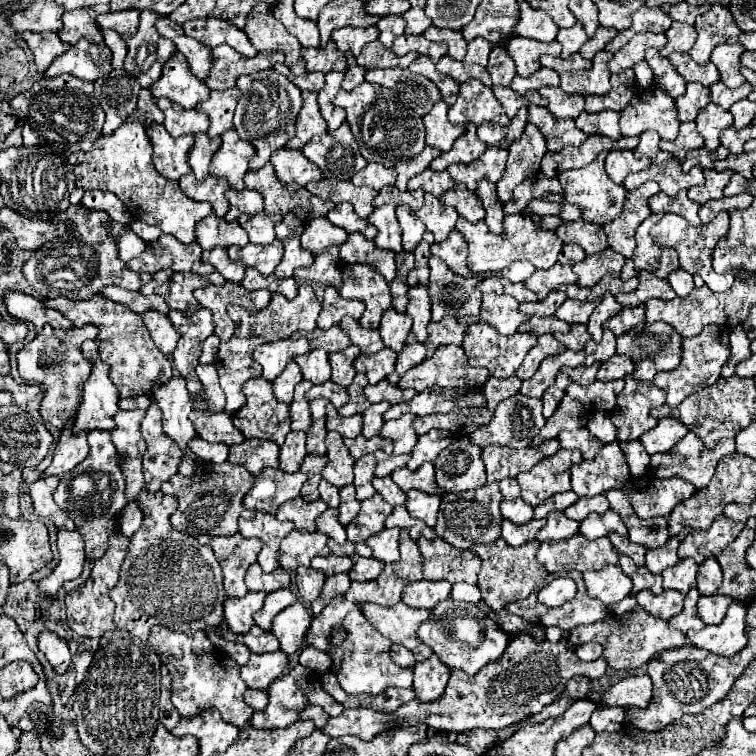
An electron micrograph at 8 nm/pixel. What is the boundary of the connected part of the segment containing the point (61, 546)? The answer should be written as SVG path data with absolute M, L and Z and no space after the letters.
M58 530L58 554L60 554L60 562L54 568L54 572L40 580L40 590L48 596L56 596L58 588L80 576L82 566L86 562L86 554L84 554L84 542L80 538L78 530Z

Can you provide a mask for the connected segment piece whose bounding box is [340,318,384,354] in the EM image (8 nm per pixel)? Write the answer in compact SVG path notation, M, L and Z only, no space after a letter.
M344 318L340 322L340 326L350 336L352 344L356 344L364 354L376 354L384 348L384 342L382 342L378 330L364 330L362 326L358 326L358 320L354 320L354 318Z

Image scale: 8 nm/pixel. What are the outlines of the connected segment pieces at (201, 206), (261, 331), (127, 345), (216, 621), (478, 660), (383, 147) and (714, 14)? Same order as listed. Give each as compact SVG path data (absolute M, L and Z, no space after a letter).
M124 122L112 136L100 136L92 150L72 154L70 164L74 166L78 188L98 188L102 192L116 194L132 216L150 226L158 226L164 234L172 234L184 244L196 240L196 224L212 212L208 202L196 202L184 196L176 180L156 174L152 164L152 146L140 122Z
M302 284L298 288L298 296L294 300L286 300L282 294L272 294L270 304L264 310L256 312L256 314L250 314L248 310L244 310L242 306L236 306L236 304L228 306L228 314L230 314L232 322L236 324L236 330L234 330L234 336L228 342L220 342L220 350L218 350L218 356L216 356L214 364L218 368L220 386L226 394L224 412L232 416L246 402L246 398L242 394L244 382L250 380L250 378L262 376L262 368L252 362L252 352L262 344L290 338L290 334L296 332L296 330L304 330L304 332L314 330L316 328L316 318L320 314L320 302L316 300L316 294L314 294L312 286Z
M94 294L90 300L82 300L82 302L74 302L70 298L48 298L42 302L48 308L60 310L70 322L74 322L74 326L82 326L86 322L92 322L94 326L98 326L100 358L112 366L110 380L120 390L120 398L146 394L152 386L156 386L160 382L168 382L170 370L172 370L168 358L154 346L154 342L148 334L148 328L142 322L142 316L128 310L128 306L112 302L112 300L104 298L102 294Z
M140 490L138 504L144 512L144 522L140 530L130 538L128 554L122 562L122 574L118 584L110 590L110 598L116 602L114 612L114 624L120 630L126 630L134 634L140 640L146 640L152 626L168 626L168 630L180 630L186 634L206 630L206 628L218 628L224 622L224 610L222 604L226 600L224 586L222 586L222 568L214 556L214 550L210 546L200 544L194 536L178 532L170 524L170 516L176 512L176 498L158 492Z
M452 598L438 602L438 606L432 608L432 618L428 618L426 622L420 624L418 628L418 640L428 644L428 648L432 648L432 652L450 668L458 668L462 672L466 672L468 676L474 676L482 666L486 666L488 662L494 662L502 656L502 652L508 646L508 634L504 634L498 624L488 618L480 608L466 608L462 602L456 602Z
M362 82L356 90L340 90L334 104L346 110L348 124L360 146L360 154L364 154L368 162L380 162L386 168L396 168L400 162L408 162L408 158L416 156L426 146L422 118L388 88Z
M712 6L696 18L696 34L698 38L690 50L690 56L694 62L706 64L718 44L726 42L730 36L740 36L742 30L736 26L726 6Z

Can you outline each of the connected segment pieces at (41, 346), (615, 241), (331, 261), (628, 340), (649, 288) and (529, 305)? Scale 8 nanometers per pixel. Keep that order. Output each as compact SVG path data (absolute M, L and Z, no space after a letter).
M46 330L38 334L32 342L26 342L24 348L18 352L18 372L24 380L40 384L46 392L40 404L42 420L56 426L58 430L64 428L64 424L76 414L80 400L82 400L82 386L88 380L92 370L92 364L82 358L82 352L78 346L72 346L68 342L60 342L60 338L54 336L54 330Z
M650 182L650 184L652 186L642 186L634 192L630 192L626 196L622 214L604 226L610 248L614 252L620 252L626 258L630 258L636 248L636 242L634 242L636 228L652 214L648 208L648 198L660 190L656 186L656 182Z
M332 246L324 252L320 252L314 260L312 266L308 268L300 268L294 272L294 278L298 280L304 280L304 282L310 282L310 280L316 280L316 282L324 282L324 284L330 284L334 288L340 288L342 286L342 266L340 266L340 248Z
M656 322L656 324L644 324L634 328L632 332L626 332L618 336L618 354L624 354L632 358L636 370L634 376L640 380L652 380L658 372L664 370L674 370L680 364L682 356L682 336L672 330L666 322Z
M642 270L638 274L640 278L640 284L634 292L628 292L628 294L620 294L616 296L616 300L622 304L622 306L640 306L644 304L646 300L650 298L664 298L664 300L672 300L676 298L676 292L672 290L672 286L668 284L668 280L664 278L656 278L654 274L648 274L646 270Z
M560 290L550 292L550 296L546 300L538 300L538 302L524 302L520 304L520 312L526 316L554 316L556 308L566 300L568 296Z

